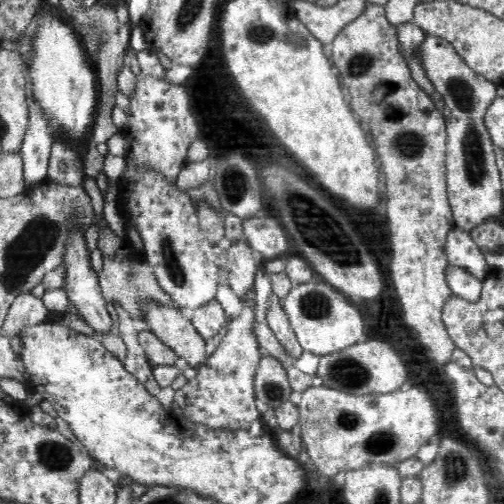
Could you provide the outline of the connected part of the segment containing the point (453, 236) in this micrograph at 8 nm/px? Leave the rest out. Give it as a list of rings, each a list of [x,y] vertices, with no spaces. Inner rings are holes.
[[[454,226],[448,232],[443,254],[451,268],[462,268],[483,283],[492,271],[489,263],[486,262],[485,254],[474,242],[469,231],[460,226]]]

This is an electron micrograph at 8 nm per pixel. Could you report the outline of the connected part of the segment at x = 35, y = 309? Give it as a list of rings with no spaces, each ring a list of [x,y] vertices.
[[[30,291],[23,292],[12,302],[2,329],[12,337],[29,323],[44,321],[49,313],[42,298],[32,295]]]

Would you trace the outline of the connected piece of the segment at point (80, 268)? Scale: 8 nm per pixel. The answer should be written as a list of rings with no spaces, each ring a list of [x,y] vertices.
[[[77,233],[72,242],[73,244],[68,246],[68,256],[63,262],[66,267],[66,276],[62,284],[71,302],[69,309],[80,316],[80,319],[84,319],[94,329],[94,332],[108,332],[112,330],[112,319],[110,318],[111,313],[106,309],[106,300],[100,289],[100,273],[91,269],[90,252],[86,248],[86,241],[85,238],[82,238],[82,234]]]

